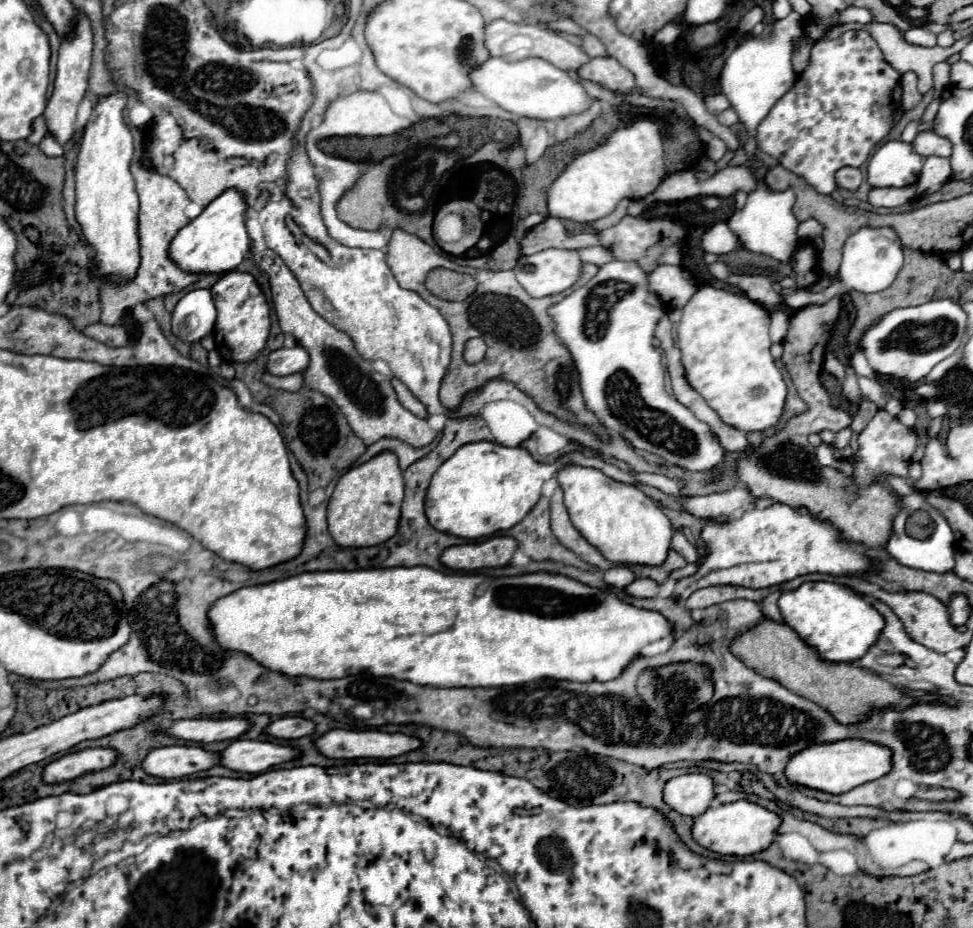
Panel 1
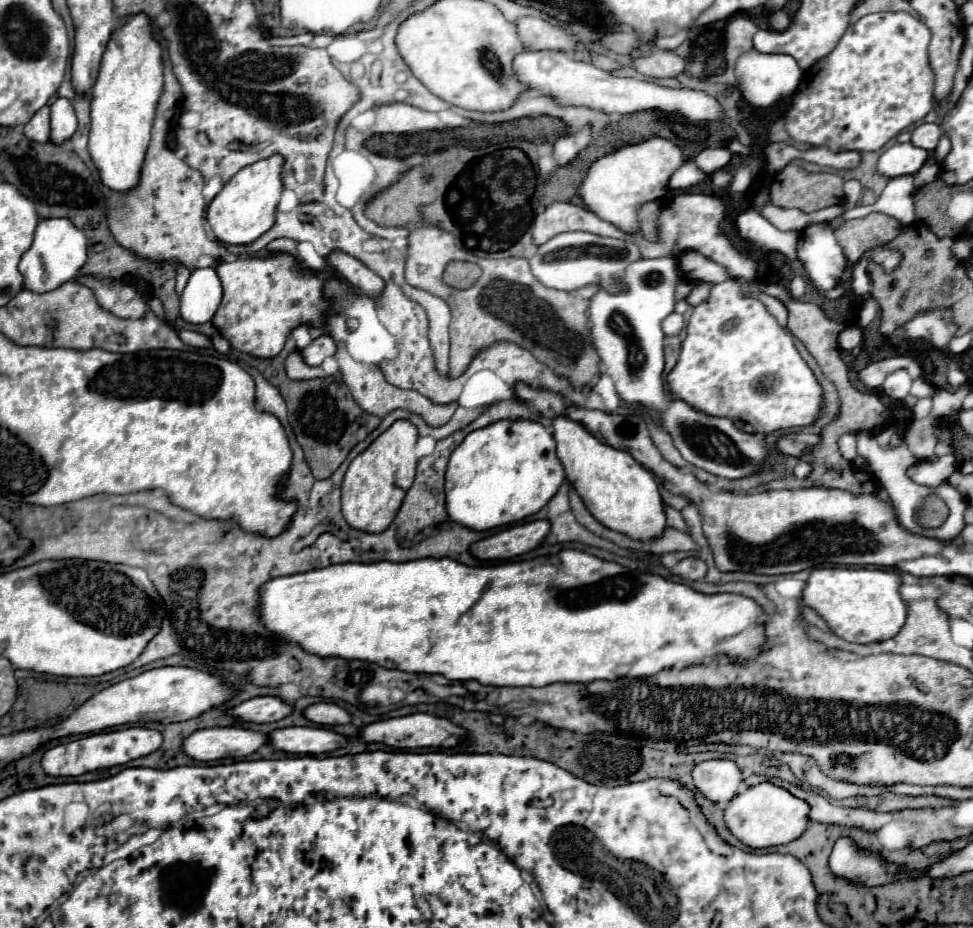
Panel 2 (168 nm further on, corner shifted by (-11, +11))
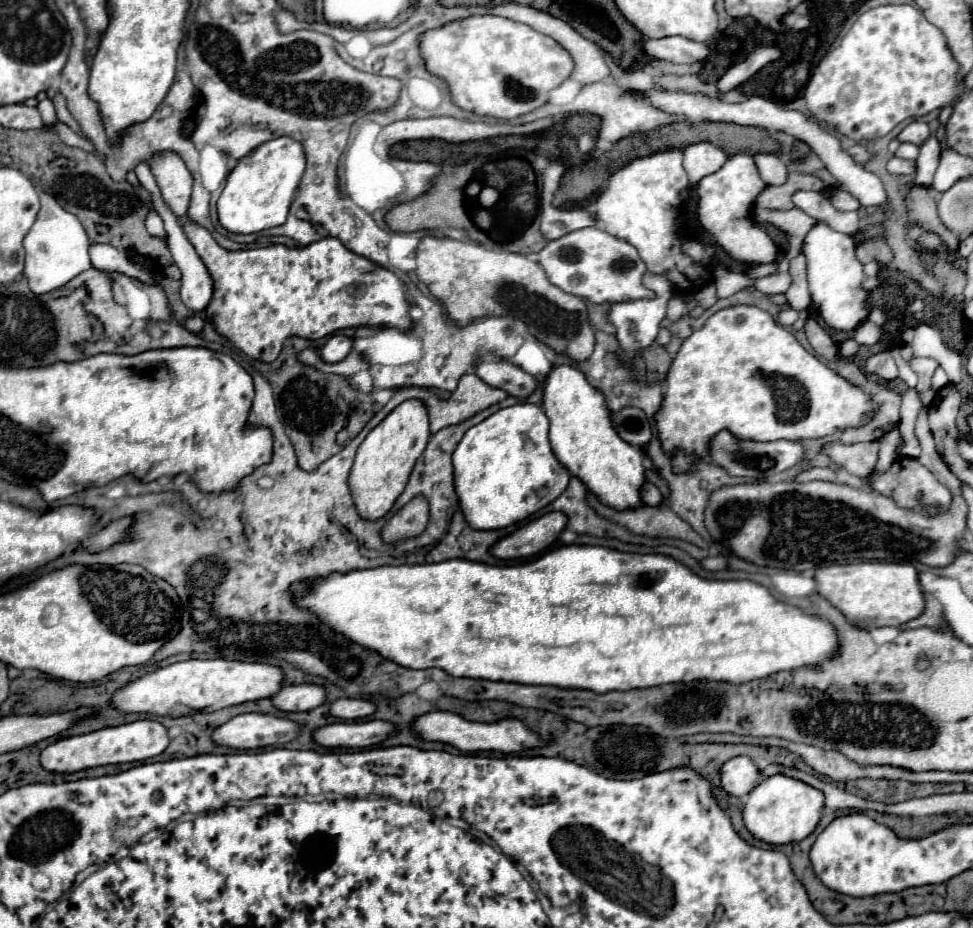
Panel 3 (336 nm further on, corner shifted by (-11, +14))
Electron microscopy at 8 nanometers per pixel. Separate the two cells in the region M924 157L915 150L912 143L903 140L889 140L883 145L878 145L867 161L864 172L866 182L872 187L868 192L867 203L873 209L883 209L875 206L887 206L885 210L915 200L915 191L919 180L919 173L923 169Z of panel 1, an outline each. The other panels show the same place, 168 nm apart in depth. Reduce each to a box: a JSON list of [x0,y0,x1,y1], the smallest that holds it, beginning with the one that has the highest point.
[[864,140,924,188],[867,183,917,210]]

